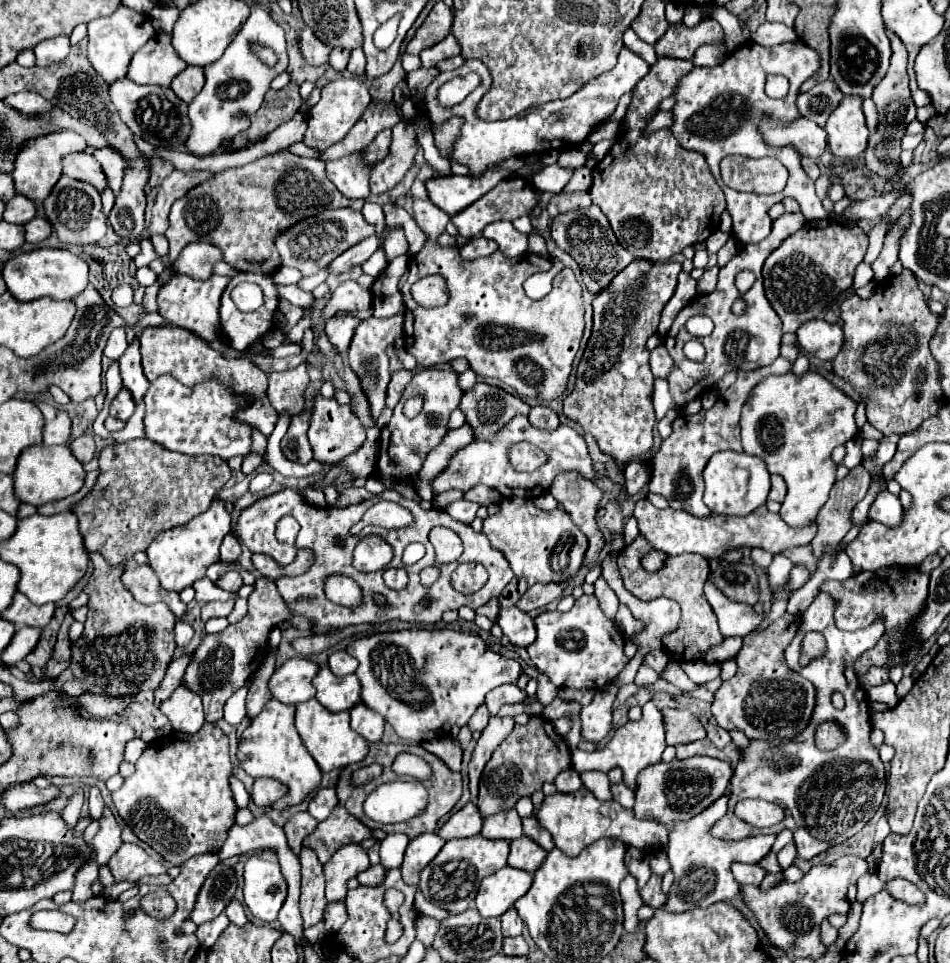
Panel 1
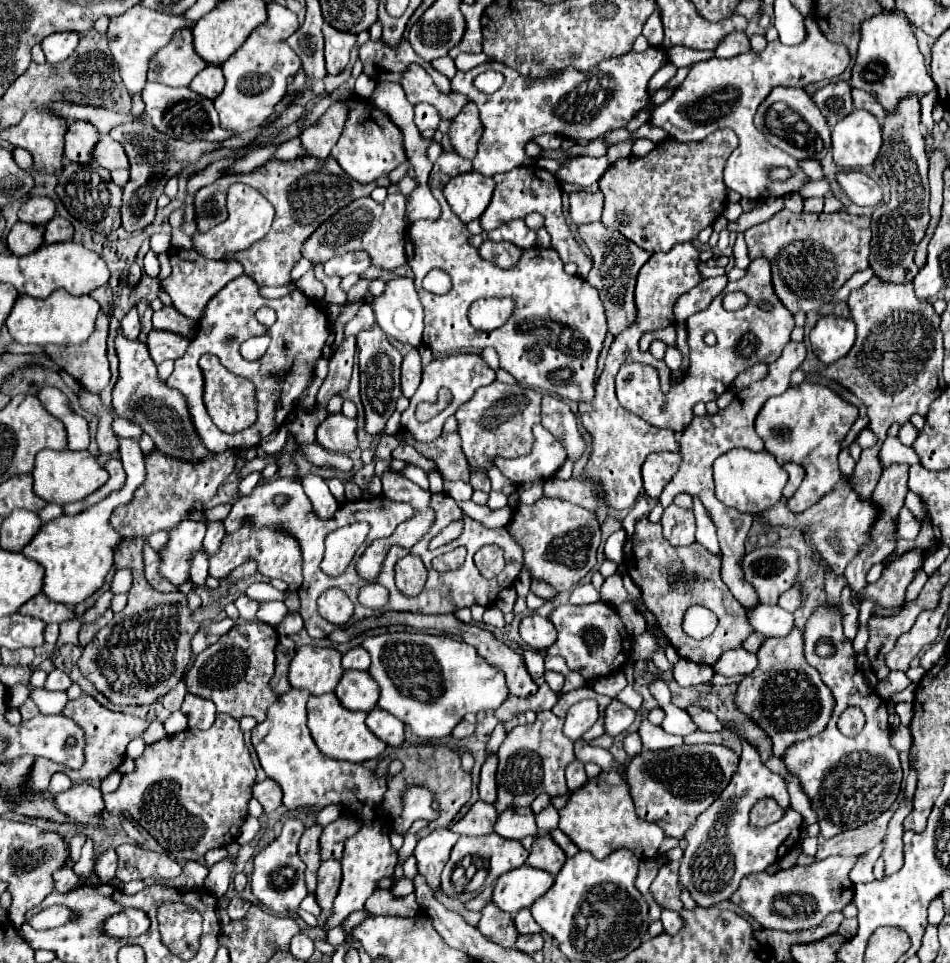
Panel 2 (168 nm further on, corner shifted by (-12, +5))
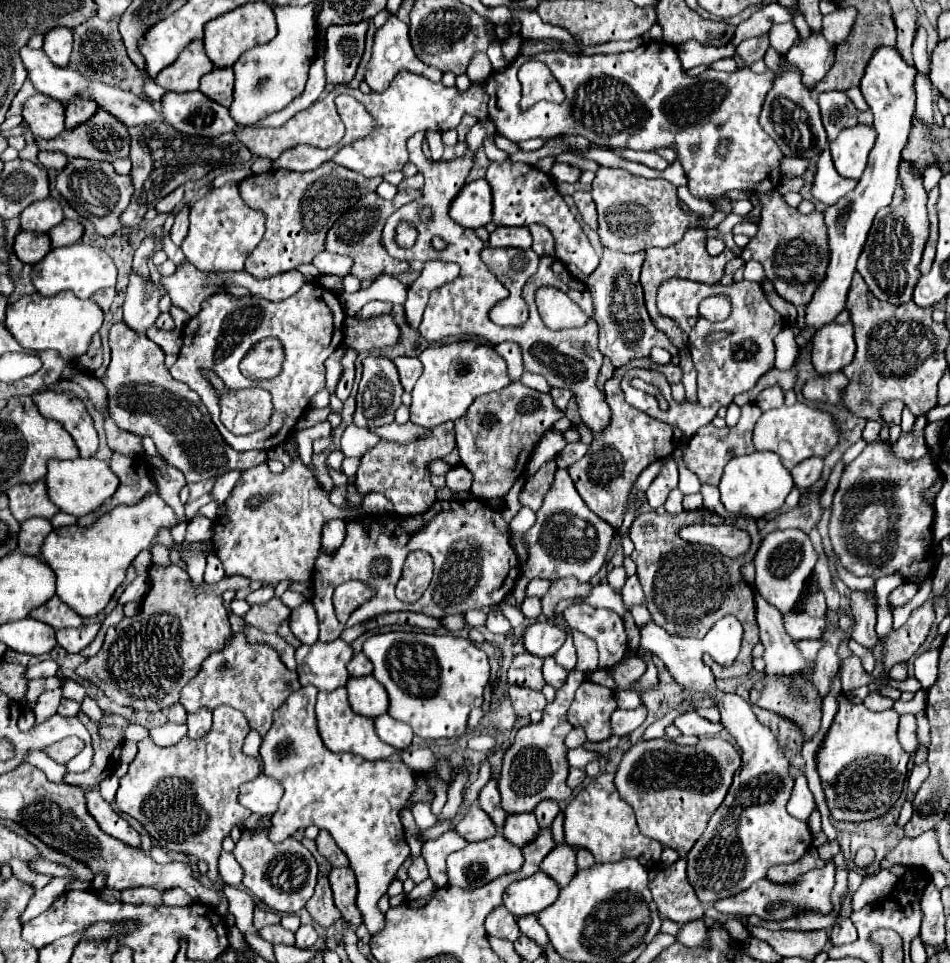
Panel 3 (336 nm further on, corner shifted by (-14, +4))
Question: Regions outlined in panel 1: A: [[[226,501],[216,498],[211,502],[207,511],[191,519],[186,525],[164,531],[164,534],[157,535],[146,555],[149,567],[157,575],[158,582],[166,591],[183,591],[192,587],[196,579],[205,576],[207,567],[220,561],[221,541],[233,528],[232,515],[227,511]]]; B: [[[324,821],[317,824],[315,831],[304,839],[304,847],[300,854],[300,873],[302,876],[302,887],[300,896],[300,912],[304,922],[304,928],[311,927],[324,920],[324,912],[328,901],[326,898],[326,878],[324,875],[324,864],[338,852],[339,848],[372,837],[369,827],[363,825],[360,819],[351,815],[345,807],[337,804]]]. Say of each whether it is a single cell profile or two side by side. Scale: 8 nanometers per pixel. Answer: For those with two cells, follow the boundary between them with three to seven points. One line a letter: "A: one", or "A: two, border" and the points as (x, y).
A: one
B: two, border (304, 846), (307, 846), (323, 864)

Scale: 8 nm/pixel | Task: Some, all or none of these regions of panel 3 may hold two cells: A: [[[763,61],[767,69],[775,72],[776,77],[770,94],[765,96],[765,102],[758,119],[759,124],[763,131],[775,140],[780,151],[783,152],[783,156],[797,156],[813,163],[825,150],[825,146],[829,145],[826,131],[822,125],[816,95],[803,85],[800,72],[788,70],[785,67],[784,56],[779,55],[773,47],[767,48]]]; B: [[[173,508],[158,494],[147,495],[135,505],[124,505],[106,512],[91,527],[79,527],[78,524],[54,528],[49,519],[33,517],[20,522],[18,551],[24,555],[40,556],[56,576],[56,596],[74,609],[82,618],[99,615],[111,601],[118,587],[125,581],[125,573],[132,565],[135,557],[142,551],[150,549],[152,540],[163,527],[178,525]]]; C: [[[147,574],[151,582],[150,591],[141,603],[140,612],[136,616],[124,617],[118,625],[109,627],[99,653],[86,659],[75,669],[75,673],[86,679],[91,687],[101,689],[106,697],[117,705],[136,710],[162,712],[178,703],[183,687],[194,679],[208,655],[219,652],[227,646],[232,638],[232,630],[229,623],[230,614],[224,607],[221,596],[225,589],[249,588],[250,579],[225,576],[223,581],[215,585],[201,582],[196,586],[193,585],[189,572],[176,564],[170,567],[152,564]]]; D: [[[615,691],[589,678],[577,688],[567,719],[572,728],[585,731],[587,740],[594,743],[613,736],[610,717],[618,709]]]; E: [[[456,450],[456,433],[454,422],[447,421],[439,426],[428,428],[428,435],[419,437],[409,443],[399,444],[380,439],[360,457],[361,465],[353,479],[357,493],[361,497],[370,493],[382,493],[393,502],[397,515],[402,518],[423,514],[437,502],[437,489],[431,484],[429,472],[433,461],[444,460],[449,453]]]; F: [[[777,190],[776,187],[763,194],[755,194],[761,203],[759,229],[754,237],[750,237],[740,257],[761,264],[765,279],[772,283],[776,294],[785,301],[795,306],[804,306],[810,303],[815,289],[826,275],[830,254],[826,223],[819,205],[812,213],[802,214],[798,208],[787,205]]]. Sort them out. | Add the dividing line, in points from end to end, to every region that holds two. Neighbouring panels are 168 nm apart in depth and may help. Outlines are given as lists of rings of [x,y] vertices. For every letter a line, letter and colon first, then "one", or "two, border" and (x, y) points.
A: one
B: two, border (54, 528), (44, 538), (40, 546), (40, 555)
C: one
D: one
E: one
F: one

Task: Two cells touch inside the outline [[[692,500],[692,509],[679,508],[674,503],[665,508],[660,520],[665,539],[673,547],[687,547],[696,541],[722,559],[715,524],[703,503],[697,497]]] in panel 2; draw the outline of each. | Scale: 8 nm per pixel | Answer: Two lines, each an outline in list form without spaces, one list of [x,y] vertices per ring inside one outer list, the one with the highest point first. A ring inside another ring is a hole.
[[[692,497],[692,500],[692,510],[694,510],[696,521],[696,542],[704,546],[711,554],[722,559],[723,553],[718,542],[715,524],[713,524],[711,517],[705,511],[703,503],[697,497]]]
[[[672,503],[662,515],[662,531],[671,546],[687,547],[696,541],[694,510],[679,508]]]

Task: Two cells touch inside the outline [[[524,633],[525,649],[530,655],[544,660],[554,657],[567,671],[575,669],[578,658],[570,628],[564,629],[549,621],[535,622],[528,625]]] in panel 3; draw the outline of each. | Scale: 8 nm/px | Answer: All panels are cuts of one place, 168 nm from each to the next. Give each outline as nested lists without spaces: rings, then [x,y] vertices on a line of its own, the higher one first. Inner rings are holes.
[[[549,621],[532,623],[524,633],[526,651],[544,660],[546,657],[554,657],[568,639],[568,633],[564,628]]]
[[[566,628],[565,630],[566,633],[568,633],[568,639],[563,643],[563,646],[559,648],[559,651],[555,653],[554,658],[556,663],[561,665],[561,667],[567,671],[572,671],[572,669],[575,669],[578,661],[577,652],[573,645],[570,628]]]

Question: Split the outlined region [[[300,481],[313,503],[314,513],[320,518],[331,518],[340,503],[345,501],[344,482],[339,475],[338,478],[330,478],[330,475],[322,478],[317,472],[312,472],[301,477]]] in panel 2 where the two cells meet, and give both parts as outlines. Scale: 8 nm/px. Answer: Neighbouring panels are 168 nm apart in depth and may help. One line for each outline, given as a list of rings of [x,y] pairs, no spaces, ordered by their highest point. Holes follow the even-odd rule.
[[[317,472],[306,474],[300,479],[305,494],[313,503],[314,513],[324,519],[331,518],[340,505],[337,500],[334,500],[326,479],[327,476],[322,478]]]
[[[330,475],[327,476],[327,485],[329,486],[330,492],[334,495],[334,500],[337,500],[337,503],[344,503],[345,501],[345,490],[344,482],[341,479],[341,476],[338,475],[338,478],[330,478]]]

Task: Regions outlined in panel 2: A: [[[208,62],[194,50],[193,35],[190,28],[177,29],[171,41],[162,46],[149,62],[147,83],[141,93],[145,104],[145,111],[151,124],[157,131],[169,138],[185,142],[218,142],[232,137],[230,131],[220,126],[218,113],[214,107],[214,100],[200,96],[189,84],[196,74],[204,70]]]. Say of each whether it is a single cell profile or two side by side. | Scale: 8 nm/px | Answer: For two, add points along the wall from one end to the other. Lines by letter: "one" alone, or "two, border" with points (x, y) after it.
A: two, border (148, 81), (171, 86), (185, 85), (187, 87)

